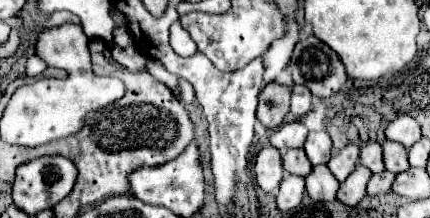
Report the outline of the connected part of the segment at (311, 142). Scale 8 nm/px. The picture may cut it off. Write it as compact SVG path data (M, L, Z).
M327 131L309 133L303 149L305 149L311 165L327 163L331 159L331 137L329 137L329 133Z

